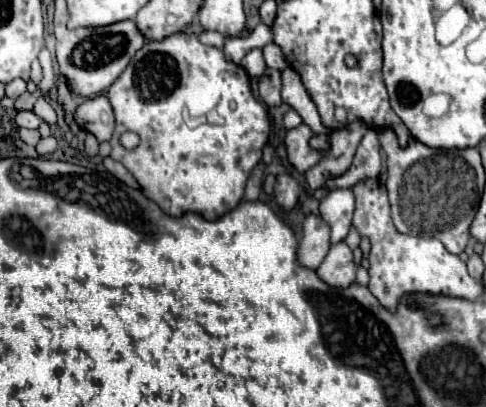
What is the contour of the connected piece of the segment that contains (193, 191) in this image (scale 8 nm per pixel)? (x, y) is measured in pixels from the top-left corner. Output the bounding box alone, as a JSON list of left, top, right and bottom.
[107,33,269,221]

